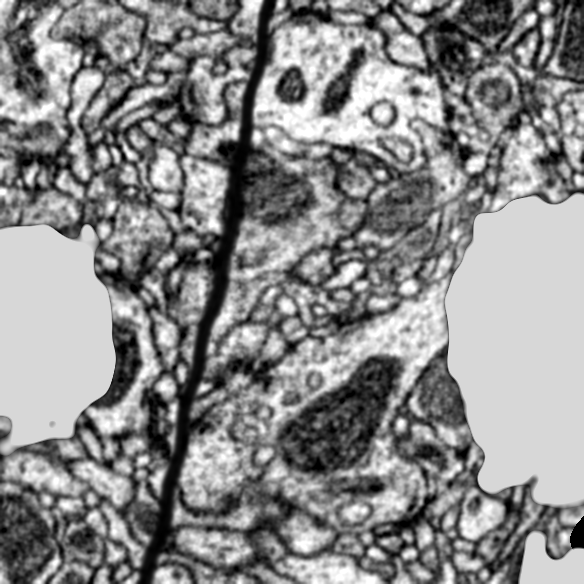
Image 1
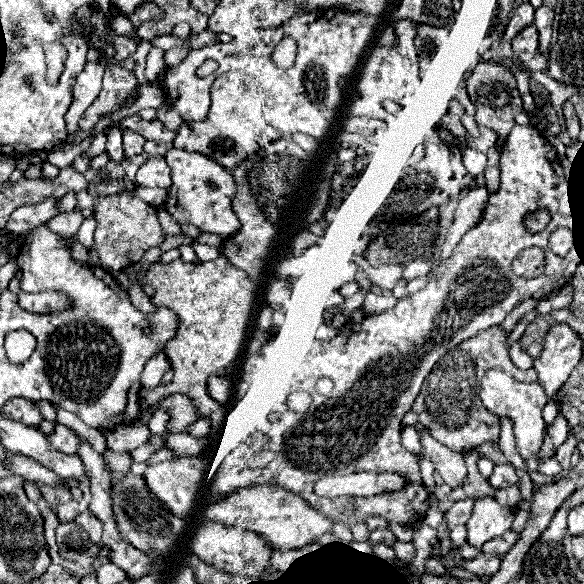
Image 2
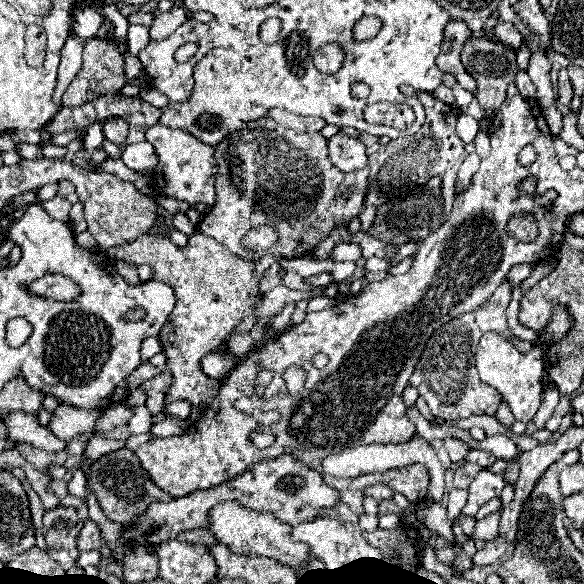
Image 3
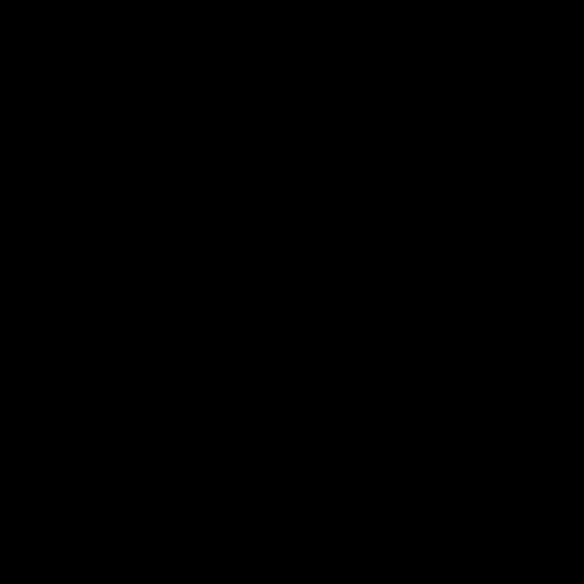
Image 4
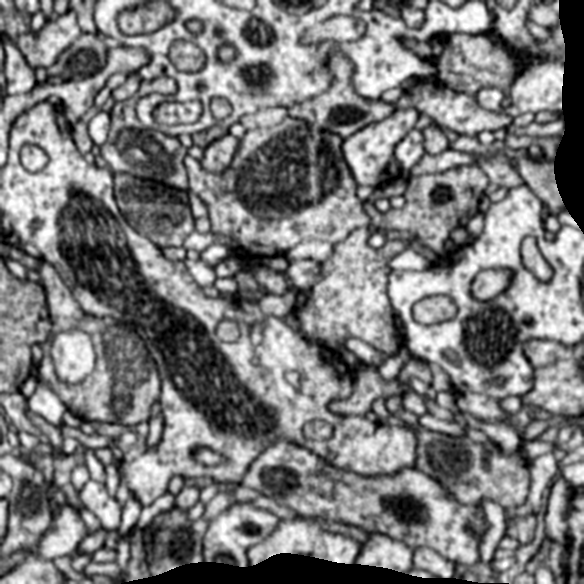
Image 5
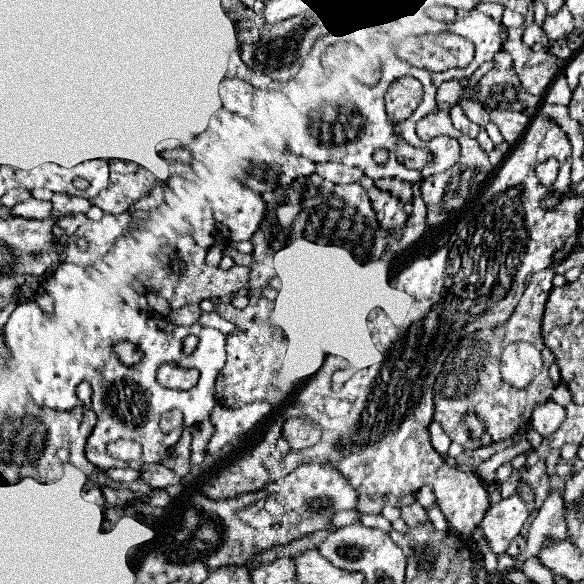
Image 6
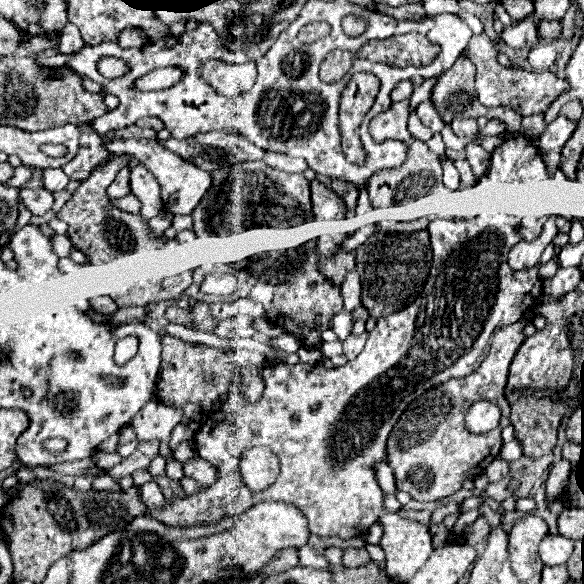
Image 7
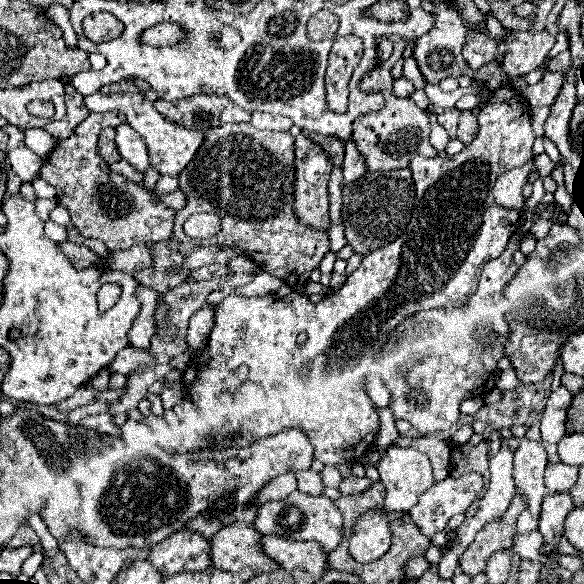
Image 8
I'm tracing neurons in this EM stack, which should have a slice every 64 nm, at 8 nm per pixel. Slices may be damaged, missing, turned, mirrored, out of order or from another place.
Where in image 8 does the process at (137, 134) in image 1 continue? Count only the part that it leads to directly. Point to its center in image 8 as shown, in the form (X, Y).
(107, 149)

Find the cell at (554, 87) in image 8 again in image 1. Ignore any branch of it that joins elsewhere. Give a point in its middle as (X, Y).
(568, 114)

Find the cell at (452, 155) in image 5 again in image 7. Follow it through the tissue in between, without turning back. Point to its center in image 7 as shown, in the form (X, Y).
(130, 204)

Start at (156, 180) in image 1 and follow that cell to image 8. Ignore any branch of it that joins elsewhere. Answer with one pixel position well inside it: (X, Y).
(127, 142)

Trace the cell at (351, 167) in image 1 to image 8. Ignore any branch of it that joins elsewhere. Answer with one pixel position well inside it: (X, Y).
(312, 206)

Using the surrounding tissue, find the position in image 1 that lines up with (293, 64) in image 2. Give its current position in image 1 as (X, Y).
(275, 64)

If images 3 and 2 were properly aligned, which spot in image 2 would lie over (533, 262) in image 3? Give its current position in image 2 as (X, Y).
(540, 296)

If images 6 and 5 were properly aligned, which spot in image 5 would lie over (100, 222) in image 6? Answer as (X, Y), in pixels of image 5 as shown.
(487, 145)

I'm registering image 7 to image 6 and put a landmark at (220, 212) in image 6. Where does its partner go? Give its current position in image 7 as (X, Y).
(166, 190)

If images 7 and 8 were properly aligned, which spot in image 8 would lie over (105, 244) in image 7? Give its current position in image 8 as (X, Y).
(94, 208)

